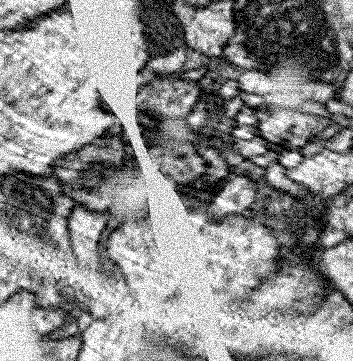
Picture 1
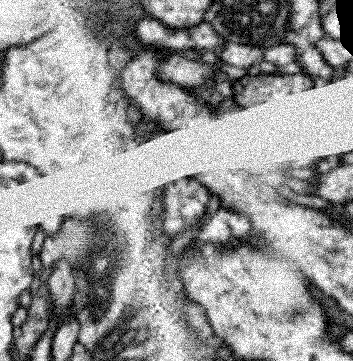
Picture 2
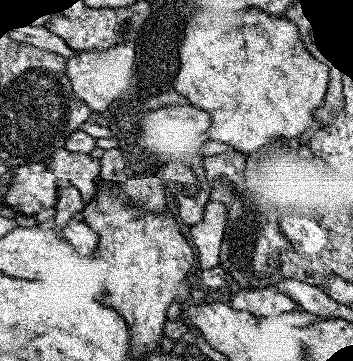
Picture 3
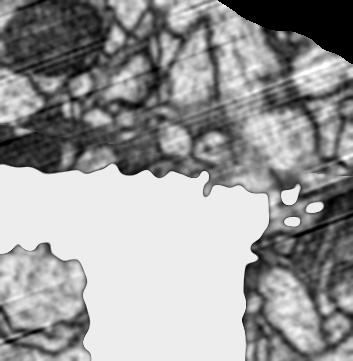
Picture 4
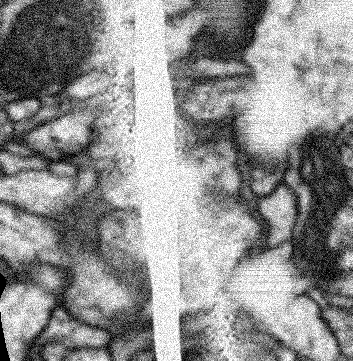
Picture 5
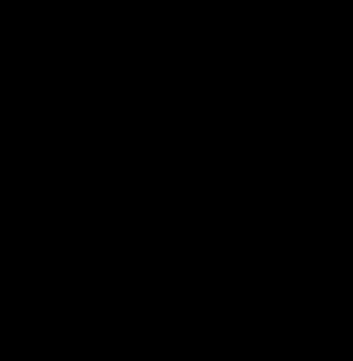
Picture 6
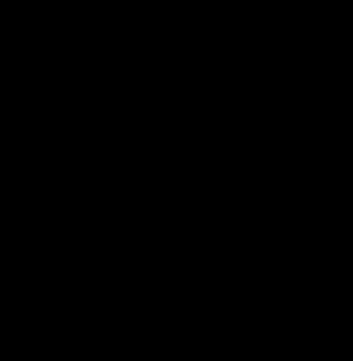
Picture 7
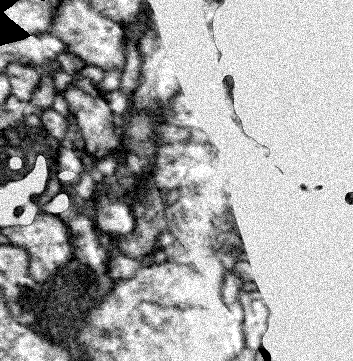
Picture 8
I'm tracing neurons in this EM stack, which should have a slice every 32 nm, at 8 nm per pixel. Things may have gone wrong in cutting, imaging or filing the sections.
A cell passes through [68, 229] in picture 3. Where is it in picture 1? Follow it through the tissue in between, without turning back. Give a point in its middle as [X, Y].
[239, 192]

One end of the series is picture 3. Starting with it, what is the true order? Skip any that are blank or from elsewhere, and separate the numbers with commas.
3, 4, 5, 1, 8, 2

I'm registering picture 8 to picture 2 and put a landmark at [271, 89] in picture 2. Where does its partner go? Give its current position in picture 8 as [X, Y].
[91, 119]

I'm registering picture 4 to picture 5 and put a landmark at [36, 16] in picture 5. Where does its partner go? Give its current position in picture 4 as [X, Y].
[24, 23]

